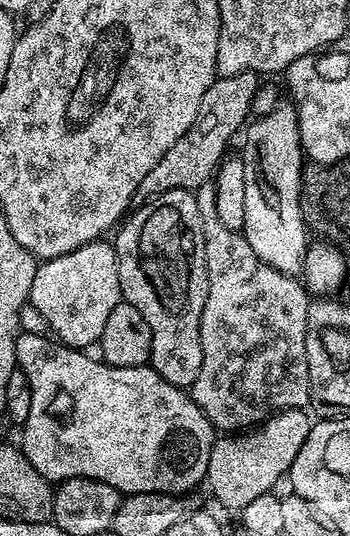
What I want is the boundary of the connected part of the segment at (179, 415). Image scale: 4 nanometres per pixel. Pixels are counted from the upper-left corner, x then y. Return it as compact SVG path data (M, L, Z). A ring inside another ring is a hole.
M23 332L16 337L16 361L19 370L28 374L30 381L30 417L22 424L24 443L22 450L24 456L50 481L61 481L68 478L90 478L102 481L106 485L114 485L124 495L134 493L166 493L167 495L184 495L192 493L199 483L205 482L207 465L210 463L210 453L214 442L214 428L212 422L198 409L191 394L185 388L166 381L151 365L142 367L115 367L104 362L99 357L91 359L88 353L75 347L67 347L65 343L49 337L47 334L35 335L32 332Z

